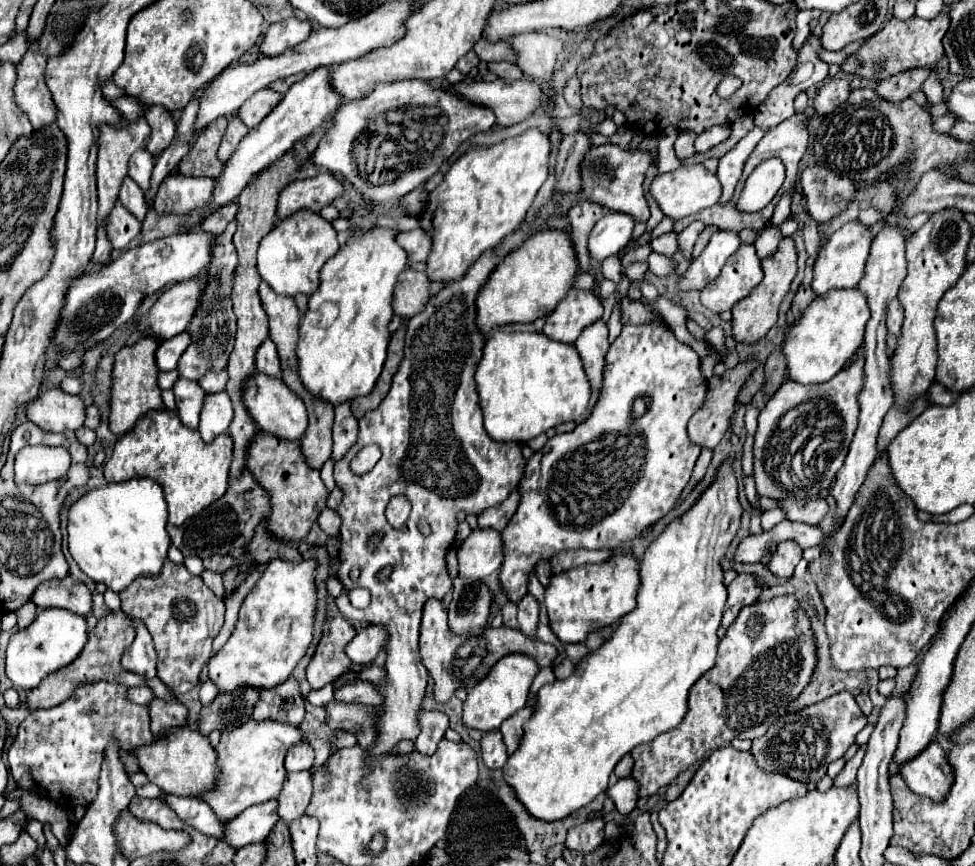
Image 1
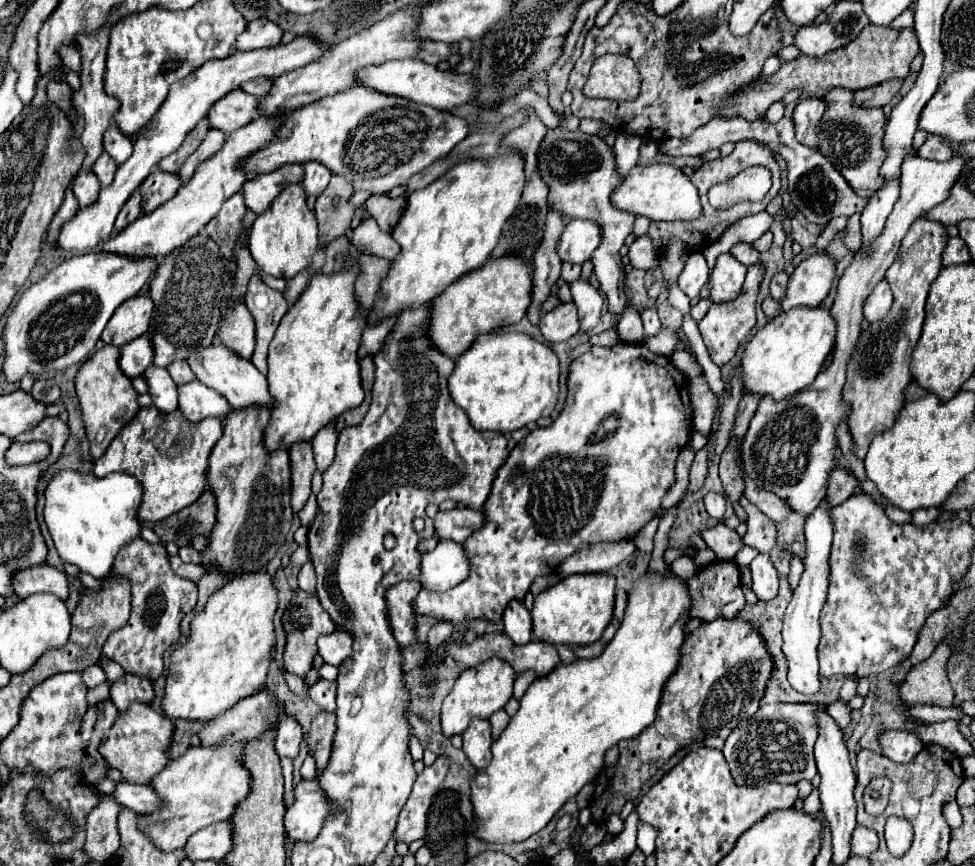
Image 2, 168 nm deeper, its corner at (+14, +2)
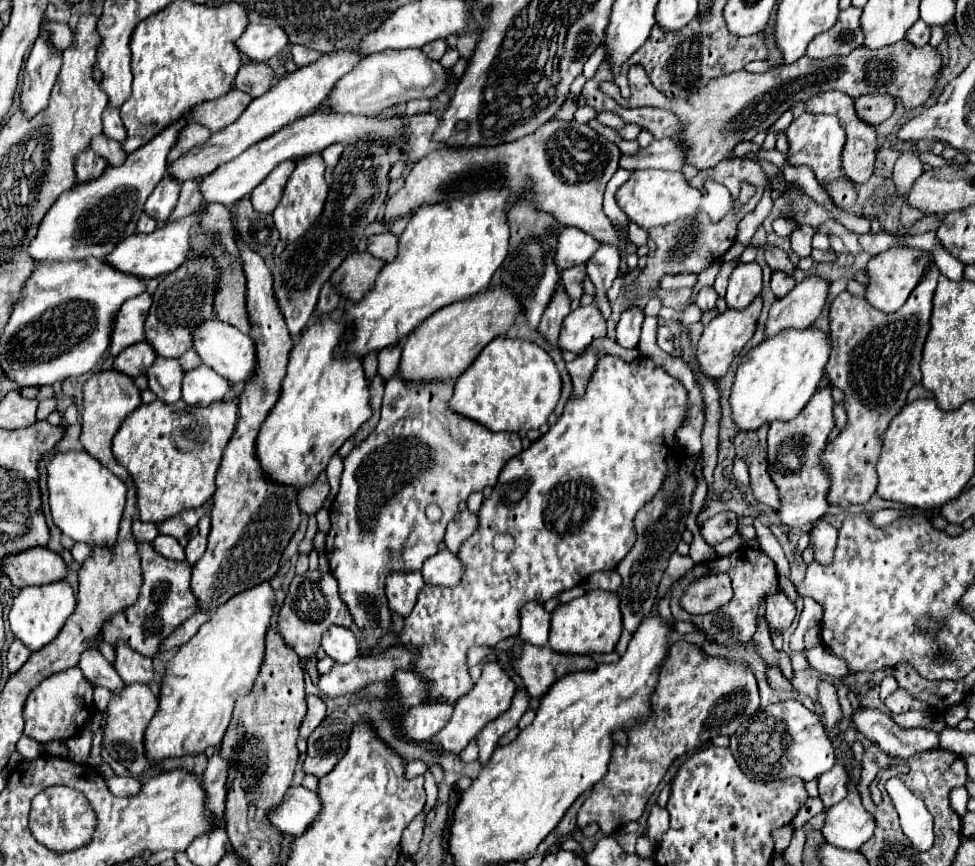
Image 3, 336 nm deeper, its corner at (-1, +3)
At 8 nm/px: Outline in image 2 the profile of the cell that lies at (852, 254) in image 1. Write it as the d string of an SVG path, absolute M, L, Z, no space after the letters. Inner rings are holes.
M818 251L806 257L790 275L786 297L780 303L784 311L792 307L820 305L836 279L836 259L828 251Z

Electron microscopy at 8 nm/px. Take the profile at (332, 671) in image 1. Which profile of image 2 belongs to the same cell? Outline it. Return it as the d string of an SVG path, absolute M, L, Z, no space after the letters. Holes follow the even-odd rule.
M298 589L290 603L292 603L290 611L286 609L286 613L284 613L284 629L288 633L288 643L286 643L286 651L284 651L284 665L286 665L288 673L292 673L296 677L306 677L312 669L314 657L318 655L318 645L316 645L318 637L326 635L326 633L334 633L336 625L328 617L328 613L322 609L316 595L310 595L310 593L304 593L302 589Z

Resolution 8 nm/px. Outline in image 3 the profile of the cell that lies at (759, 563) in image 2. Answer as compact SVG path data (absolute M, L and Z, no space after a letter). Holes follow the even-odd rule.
M779 590L771 600L765 604L765 624L769 626L771 634L783 634L795 618L795 604Z

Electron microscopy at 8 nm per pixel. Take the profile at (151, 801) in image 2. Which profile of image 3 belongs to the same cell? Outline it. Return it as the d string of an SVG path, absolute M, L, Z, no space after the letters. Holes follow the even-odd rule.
M113 776L107 780L107 788L115 796L133 796L135 792L139 792L141 780L133 778L133 776Z

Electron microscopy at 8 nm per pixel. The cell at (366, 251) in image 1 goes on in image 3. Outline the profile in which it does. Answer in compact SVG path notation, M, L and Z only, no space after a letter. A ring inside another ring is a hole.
M335 318L311 324L299 344L293 346L281 396L261 424L255 440L255 456L267 480L275 484L307 488L327 468L345 440L371 416L369 386L361 360L343 360L339 352L343 324Z

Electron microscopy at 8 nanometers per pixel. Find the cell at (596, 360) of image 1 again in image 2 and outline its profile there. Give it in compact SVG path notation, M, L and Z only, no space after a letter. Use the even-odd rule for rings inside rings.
M582 279L570 283L570 289L572 289L572 301L578 307L580 333L588 333L600 321L602 297L600 297L600 293L588 281L582 281Z

